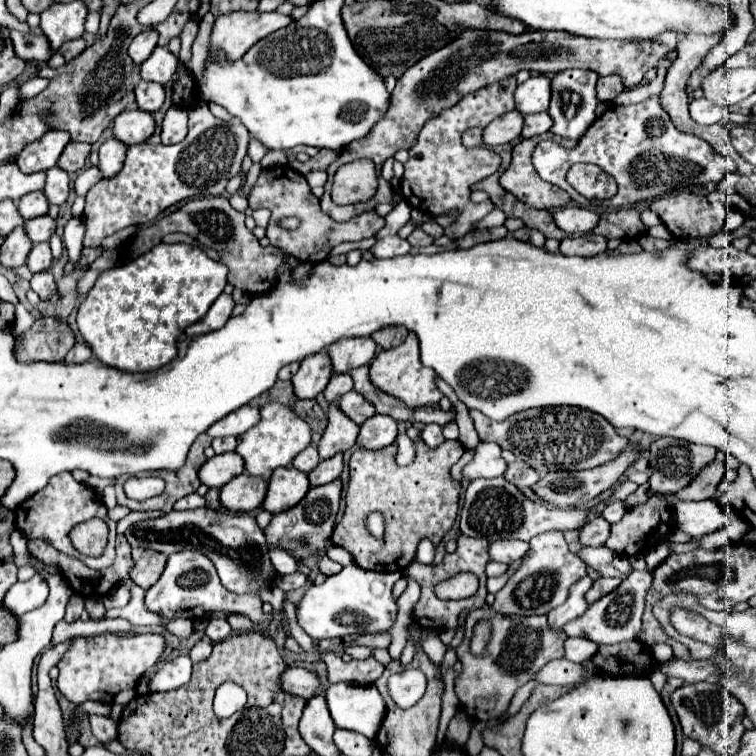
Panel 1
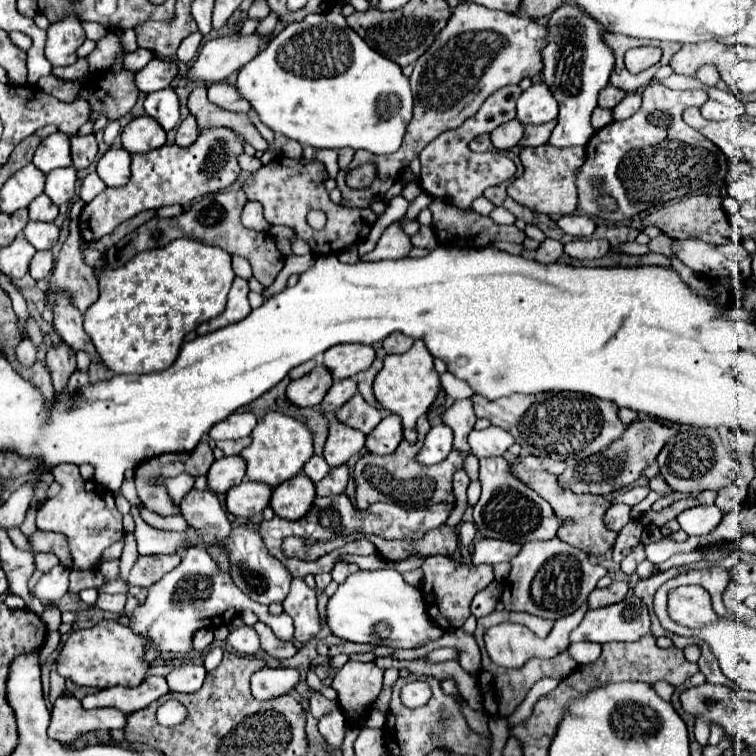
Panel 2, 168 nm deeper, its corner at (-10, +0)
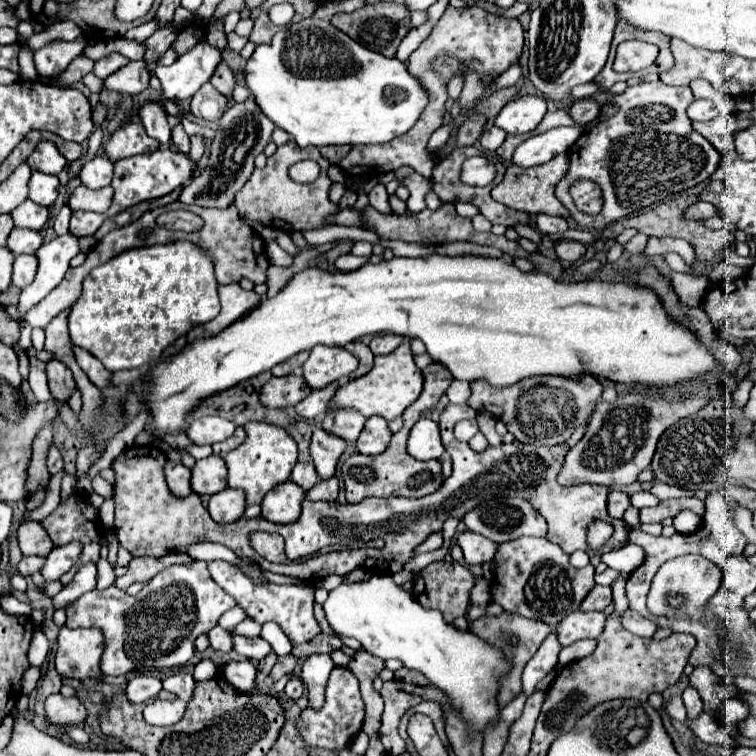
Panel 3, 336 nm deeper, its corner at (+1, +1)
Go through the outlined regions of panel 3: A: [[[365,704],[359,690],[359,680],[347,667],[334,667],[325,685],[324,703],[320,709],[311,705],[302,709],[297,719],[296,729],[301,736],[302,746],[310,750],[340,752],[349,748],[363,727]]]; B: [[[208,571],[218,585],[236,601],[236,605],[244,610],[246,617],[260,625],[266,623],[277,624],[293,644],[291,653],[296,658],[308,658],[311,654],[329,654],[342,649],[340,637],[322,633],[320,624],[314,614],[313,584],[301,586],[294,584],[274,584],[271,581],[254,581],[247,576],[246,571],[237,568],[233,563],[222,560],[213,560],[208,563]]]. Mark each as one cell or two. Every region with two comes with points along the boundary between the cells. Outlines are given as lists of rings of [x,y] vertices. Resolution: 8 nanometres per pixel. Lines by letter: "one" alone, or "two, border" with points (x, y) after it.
A: one
B: two, border (321, 633), (307, 641), (293, 646)

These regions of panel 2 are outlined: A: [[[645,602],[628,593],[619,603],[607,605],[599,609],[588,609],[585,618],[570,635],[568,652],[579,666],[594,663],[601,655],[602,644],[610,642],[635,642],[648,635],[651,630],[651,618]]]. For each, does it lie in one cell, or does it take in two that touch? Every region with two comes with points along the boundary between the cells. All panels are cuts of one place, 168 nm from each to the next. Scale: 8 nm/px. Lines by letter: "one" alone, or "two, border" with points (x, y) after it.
A: two, border (570, 642), (590, 640), (601, 644)

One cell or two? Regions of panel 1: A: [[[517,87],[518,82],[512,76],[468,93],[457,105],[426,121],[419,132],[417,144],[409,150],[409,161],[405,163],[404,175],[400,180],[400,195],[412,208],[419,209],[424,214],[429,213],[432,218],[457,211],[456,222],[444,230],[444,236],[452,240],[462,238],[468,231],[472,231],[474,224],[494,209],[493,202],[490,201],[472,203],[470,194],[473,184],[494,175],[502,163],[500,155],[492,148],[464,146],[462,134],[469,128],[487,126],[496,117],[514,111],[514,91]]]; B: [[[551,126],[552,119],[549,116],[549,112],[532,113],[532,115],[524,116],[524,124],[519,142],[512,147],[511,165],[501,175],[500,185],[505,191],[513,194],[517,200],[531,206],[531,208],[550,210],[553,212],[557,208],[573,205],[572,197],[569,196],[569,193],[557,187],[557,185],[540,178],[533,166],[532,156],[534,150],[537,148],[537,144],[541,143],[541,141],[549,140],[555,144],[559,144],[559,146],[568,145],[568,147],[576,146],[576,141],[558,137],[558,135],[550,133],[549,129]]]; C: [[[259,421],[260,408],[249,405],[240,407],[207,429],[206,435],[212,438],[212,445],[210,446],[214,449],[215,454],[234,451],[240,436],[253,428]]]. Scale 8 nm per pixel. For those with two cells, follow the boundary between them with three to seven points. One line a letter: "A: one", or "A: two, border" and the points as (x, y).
A: one
B: two, border (548, 132), (534, 136), (520, 139)
C: two, border (239, 436), (230, 435), (212, 438)

